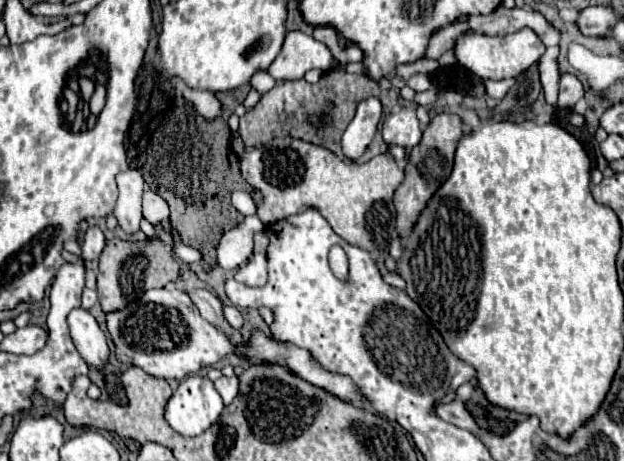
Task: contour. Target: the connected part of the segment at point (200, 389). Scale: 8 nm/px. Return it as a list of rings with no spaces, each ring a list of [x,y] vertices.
[[[190,375],[174,391],[164,417],[174,431],[184,437],[194,437],[216,423],[222,409],[224,403],[220,393],[214,389],[214,383],[208,377]]]

